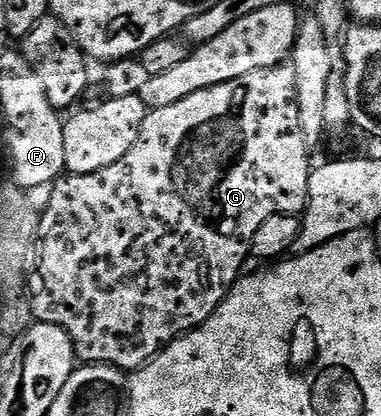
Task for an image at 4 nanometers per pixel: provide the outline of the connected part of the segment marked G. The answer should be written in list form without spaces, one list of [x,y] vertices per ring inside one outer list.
[[[288,63],[275,65],[269,69],[250,71],[246,75],[238,75],[238,79],[230,79],[226,83],[218,83],[209,89],[194,91],[194,95],[186,95],[186,99],[178,99],[178,103],[170,103],[170,107],[158,107],[148,112],[146,119],[142,123],[142,127],[138,131],[138,139],[134,139],[134,147],[130,147],[130,151],[126,151],[126,155],[122,155],[122,159],[118,159],[118,163],[110,163],[110,167],[102,167],[102,171],[94,171],[90,175],[68,173],[61,176],[51,186],[50,192],[52,194],[48,197],[48,206],[43,206],[40,215],[40,236],[38,238],[40,290],[37,291],[36,297],[33,296],[31,298],[33,318],[39,323],[50,323],[54,327],[62,327],[62,331],[66,331],[66,335],[70,335],[72,346],[76,352],[77,362],[85,365],[112,365],[115,369],[123,369],[125,371],[135,371],[141,365],[148,364],[148,360],[152,357],[157,357],[169,343],[176,341],[179,337],[183,337],[190,330],[196,329],[206,319],[210,319],[210,315],[221,305],[224,301],[224,296],[232,290],[233,285],[236,284],[238,278],[241,276],[242,270],[240,268],[243,267],[244,260],[249,260],[252,252],[252,236],[254,235],[254,231],[258,231],[258,227],[262,227],[262,223],[266,223],[266,219],[270,219],[270,215],[278,215],[279,213],[303,214],[304,205],[308,202],[308,194],[304,191],[296,193],[296,141],[298,142],[297,130],[299,128],[298,103],[296,102],[296,76],[292,73],[291,64]]]

